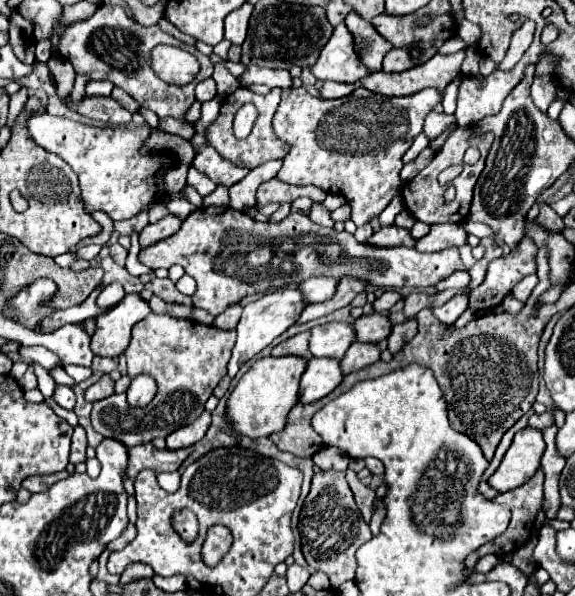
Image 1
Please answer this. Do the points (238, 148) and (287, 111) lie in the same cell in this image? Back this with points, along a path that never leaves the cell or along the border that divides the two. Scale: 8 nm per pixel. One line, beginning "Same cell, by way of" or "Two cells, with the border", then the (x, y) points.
Two cells, with the border (282, 89), (281, 102), (272, 120), (272, 128), (275, 135), (289, 146), (289, 152), (282, 160)

